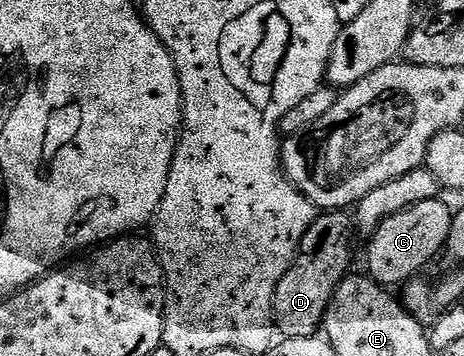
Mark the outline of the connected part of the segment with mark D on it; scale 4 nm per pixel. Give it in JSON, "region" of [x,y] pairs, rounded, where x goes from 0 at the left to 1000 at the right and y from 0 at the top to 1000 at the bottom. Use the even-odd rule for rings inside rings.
{"region":[[[705,590],[681,604],[666,646],[657,646],[657,669],[649,669],[636,730],[593,806],[584,874],[603,947],[621,955],[666,949],[694,924],[705,865],[722,834],[722,812],[759,761],[756,716],[765,708],[765,663],[769,643],[754,593]]]}

